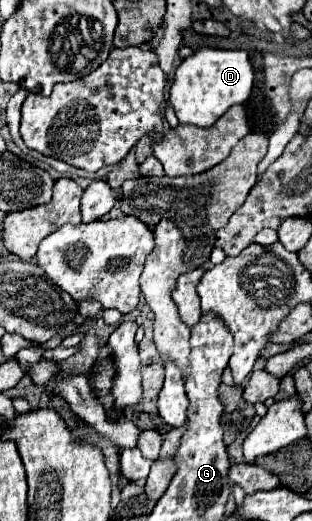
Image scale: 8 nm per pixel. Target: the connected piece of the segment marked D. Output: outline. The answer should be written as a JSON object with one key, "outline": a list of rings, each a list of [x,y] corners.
{"outline":[[[200,48],[192,56],[184,58],[182,64],[176,68],[168,104],[174,108],[180,124],[208,128],[230,106],[244,104],[252,92],[252,84],[254,84],[254,70],[244,50]]]}

